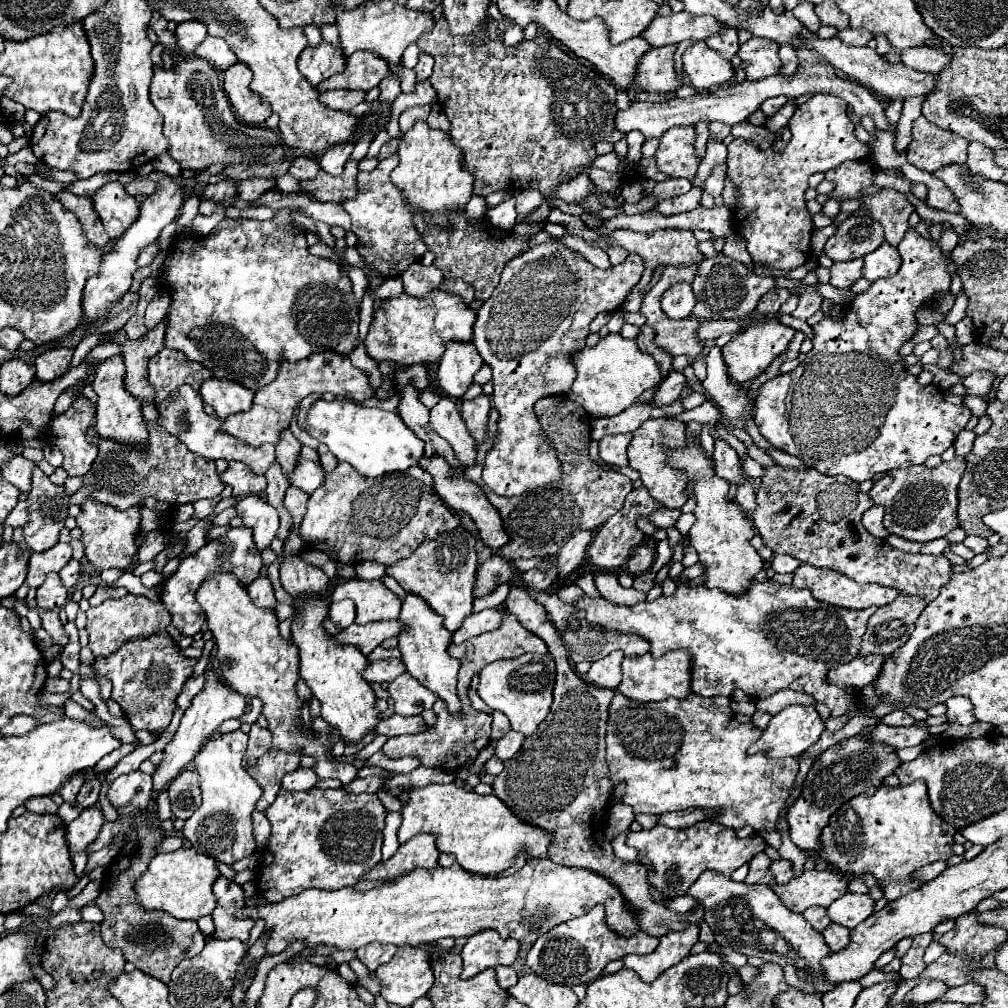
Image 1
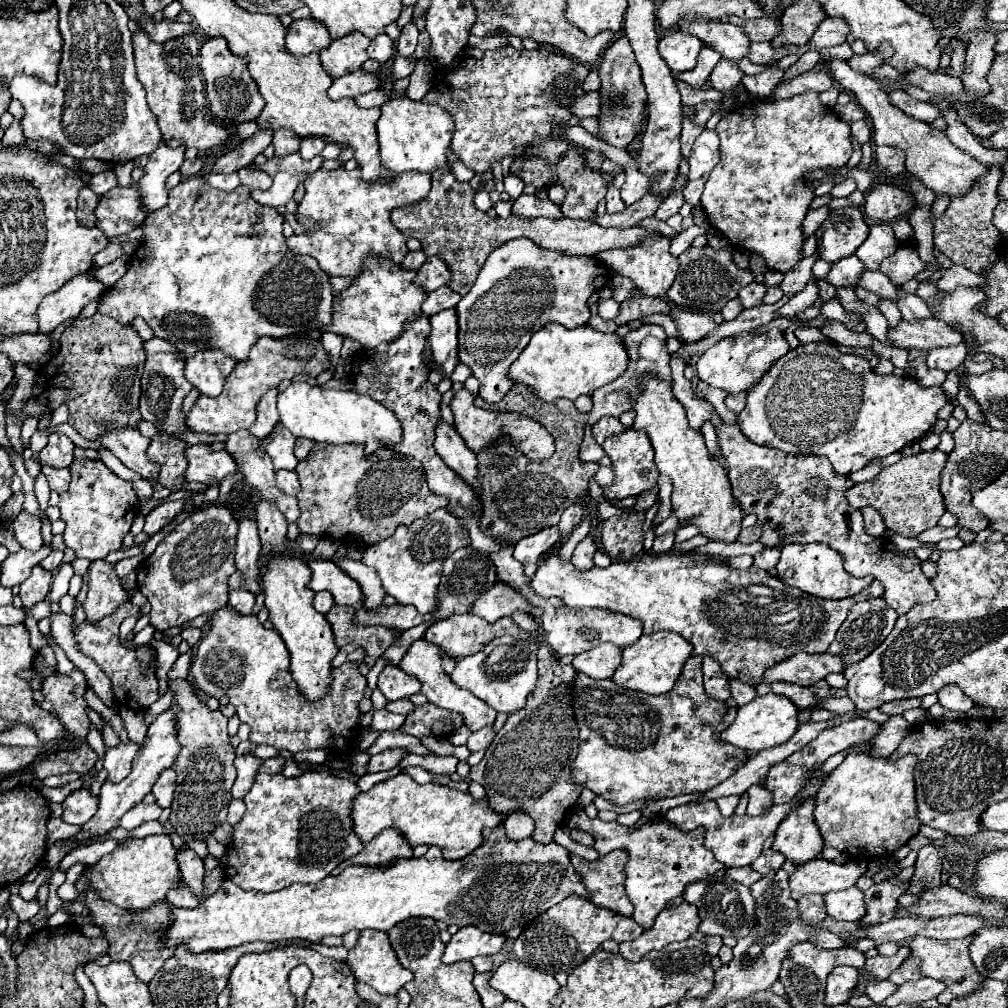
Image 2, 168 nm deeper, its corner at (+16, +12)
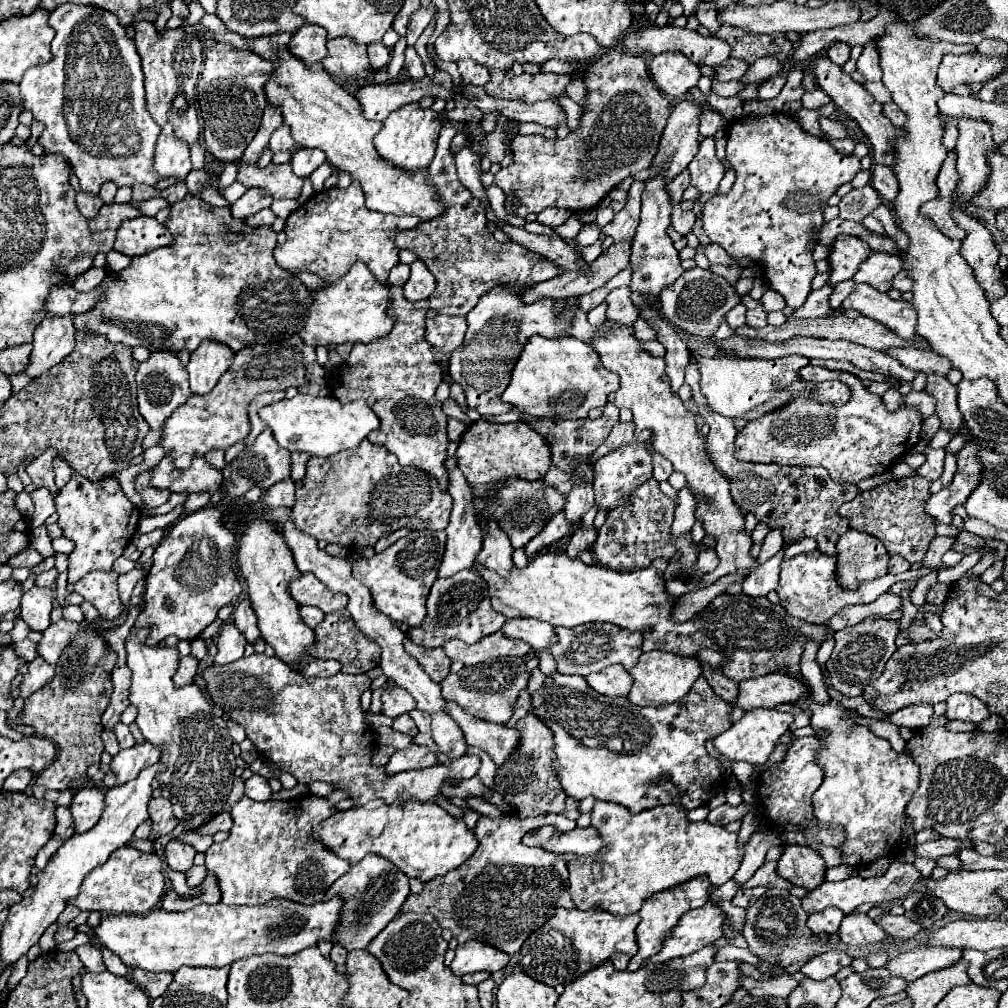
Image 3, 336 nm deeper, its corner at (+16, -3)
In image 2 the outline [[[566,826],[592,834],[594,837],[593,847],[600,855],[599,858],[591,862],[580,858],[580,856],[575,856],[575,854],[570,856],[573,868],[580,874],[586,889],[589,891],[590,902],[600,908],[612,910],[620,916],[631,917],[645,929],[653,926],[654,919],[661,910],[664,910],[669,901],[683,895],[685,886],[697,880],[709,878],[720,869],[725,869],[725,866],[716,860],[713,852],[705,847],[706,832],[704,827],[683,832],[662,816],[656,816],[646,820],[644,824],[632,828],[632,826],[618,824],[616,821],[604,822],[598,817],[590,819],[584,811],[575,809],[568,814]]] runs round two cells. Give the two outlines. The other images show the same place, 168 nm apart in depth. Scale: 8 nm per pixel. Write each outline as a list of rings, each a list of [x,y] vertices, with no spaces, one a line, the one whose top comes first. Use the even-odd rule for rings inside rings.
[[[575,809],[568,814],[566,826],[592,834],[593,847],[600,856],[605,856],[616,849],[628,853],[624,874],[626,895],[635,908],[631,918],[645,929],[653,926],[654,919],[669,901],[683,895],[685,886],[709,878],[720,869],[725,869],[725,866],[716,860],[713,852],[705,847],[704,827],[683,832],[662,816],[656,816],[632,828],[616,821],[604,822],[598,817],[590,819],[584,811]]]
[[[612,850],[591,862],[571,854],[570,861],[584,881],[592,904],[627,918],[634,914],[635,908],[625,890],[624,867],[628,863],[625,850]]]

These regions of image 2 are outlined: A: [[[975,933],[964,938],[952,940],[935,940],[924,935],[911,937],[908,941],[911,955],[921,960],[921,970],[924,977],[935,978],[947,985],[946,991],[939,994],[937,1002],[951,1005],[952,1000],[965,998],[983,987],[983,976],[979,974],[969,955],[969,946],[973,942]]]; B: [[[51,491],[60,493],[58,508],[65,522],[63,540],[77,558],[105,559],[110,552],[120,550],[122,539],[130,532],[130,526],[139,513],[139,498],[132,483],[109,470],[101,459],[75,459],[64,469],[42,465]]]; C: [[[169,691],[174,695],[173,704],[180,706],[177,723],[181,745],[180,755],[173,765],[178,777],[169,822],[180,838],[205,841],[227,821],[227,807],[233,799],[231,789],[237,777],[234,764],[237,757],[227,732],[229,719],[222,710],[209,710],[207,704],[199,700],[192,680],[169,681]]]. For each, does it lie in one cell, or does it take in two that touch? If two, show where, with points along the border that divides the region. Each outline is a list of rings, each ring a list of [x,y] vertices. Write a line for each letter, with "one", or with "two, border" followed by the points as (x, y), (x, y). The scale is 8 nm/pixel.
A: one
B: two, border (69, 467), (70, 478), (68, 487), (60, 493)
C: one

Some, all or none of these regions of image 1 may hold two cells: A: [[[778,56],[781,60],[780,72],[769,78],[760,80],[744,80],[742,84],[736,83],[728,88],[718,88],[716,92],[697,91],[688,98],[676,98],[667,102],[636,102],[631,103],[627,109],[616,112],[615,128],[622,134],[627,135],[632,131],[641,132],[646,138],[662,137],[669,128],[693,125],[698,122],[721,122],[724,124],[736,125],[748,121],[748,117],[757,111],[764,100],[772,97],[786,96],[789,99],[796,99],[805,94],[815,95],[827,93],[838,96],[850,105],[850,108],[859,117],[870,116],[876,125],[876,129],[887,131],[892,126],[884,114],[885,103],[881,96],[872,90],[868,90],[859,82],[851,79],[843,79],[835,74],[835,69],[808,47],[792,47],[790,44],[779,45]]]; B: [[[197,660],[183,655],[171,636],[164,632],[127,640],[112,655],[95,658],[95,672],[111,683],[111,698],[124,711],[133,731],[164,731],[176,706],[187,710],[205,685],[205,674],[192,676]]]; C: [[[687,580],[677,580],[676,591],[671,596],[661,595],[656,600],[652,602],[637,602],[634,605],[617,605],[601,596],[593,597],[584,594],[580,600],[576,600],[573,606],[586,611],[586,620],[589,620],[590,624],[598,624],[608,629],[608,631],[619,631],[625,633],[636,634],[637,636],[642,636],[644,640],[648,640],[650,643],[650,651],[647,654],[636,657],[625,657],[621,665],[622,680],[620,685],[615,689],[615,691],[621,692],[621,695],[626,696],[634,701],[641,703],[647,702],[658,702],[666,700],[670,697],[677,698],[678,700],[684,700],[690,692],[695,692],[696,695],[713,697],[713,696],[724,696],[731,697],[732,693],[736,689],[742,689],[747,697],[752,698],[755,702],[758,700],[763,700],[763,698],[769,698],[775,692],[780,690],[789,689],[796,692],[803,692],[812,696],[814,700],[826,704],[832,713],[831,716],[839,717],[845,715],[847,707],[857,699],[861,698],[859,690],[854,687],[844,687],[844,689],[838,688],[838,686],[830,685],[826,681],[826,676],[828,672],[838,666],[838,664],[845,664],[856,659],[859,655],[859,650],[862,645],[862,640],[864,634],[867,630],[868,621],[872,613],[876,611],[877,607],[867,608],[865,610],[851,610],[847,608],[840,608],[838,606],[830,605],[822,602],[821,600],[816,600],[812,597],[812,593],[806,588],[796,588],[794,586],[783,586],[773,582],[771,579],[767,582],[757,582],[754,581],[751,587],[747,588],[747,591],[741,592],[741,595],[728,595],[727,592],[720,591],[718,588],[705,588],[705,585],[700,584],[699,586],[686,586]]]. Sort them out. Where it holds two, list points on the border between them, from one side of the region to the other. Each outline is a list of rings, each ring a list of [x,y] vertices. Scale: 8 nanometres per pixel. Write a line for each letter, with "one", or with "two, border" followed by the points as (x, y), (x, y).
A: two, border (793, 47), (798, 58), (795, 72), (789, 75), (779, 74)
B: two, border (191, 675), (183, 683), (179, 691), (175, 700), (177, 704)
C: two, border (649, 651), (654, 657), (659, 657), (667, 651), (685, 648), (691, 659), (691, 690)

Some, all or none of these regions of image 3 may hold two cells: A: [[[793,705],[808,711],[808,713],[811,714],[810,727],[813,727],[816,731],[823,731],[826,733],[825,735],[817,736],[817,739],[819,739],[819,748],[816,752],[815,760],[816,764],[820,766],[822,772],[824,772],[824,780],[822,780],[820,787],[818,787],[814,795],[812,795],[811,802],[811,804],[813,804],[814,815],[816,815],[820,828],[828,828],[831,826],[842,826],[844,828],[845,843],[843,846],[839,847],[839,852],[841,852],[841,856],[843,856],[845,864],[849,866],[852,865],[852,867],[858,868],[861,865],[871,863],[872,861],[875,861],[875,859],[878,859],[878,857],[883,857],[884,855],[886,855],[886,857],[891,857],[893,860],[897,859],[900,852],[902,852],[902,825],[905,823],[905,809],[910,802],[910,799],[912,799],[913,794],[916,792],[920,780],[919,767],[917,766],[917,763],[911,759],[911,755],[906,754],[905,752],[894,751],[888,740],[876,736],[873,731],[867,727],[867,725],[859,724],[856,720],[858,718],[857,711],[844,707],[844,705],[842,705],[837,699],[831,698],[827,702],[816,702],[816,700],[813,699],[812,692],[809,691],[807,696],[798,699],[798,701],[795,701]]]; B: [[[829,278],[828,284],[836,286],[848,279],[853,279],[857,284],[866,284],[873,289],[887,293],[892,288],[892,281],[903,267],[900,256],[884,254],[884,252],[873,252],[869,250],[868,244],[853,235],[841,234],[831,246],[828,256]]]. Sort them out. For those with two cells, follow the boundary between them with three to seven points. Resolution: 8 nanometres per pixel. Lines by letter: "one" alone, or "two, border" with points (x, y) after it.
A: one
B: two, border (873, 252), (859, 265), (853, 278)

